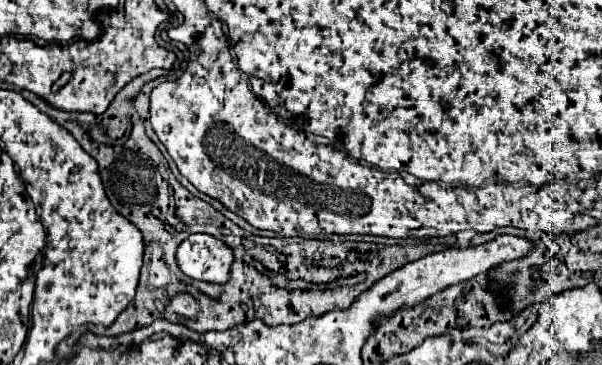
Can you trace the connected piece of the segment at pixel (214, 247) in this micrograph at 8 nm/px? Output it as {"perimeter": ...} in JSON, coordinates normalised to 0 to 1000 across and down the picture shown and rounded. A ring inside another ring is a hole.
{"perimeter":[[[324,638],[301,660],[291,693],[297,737],[327,770],[374,775],[387,721],[387,688],[364,655]]]}

